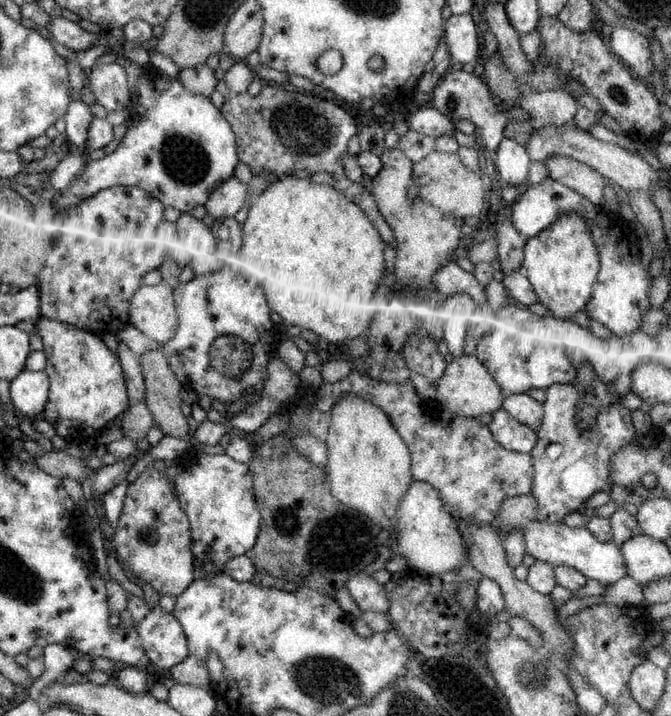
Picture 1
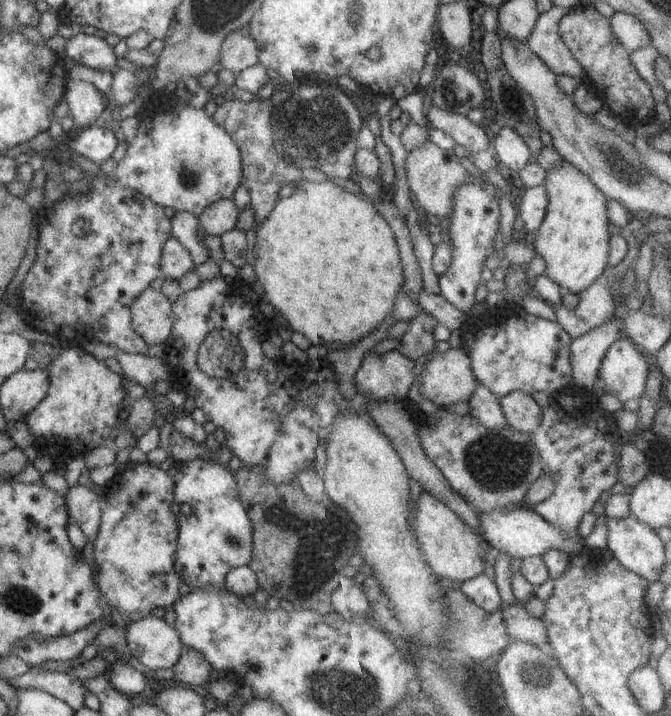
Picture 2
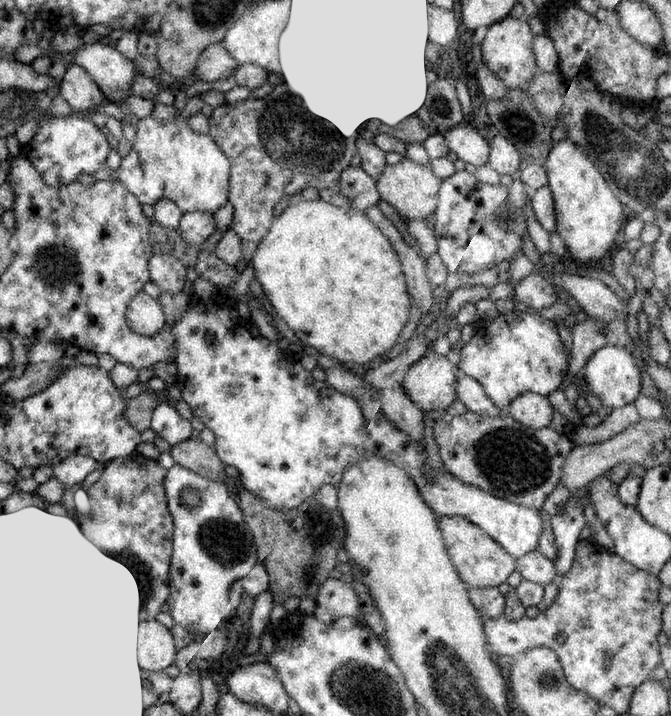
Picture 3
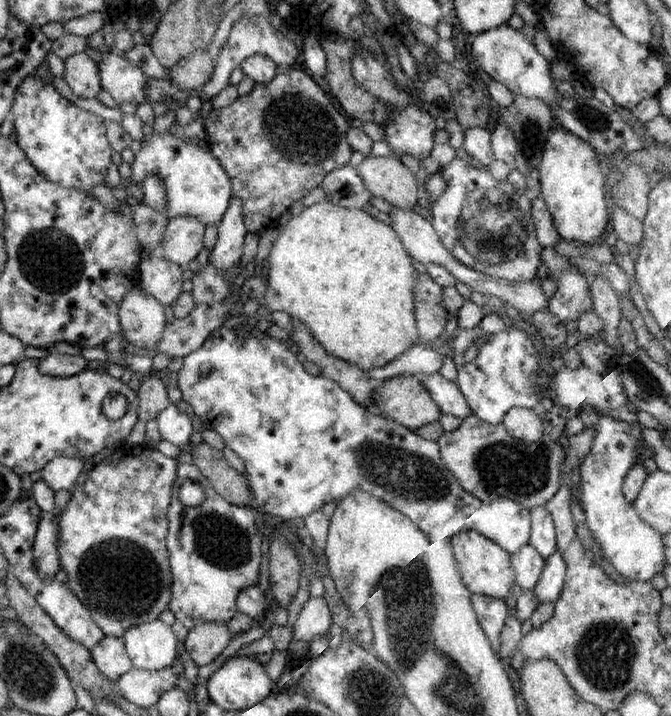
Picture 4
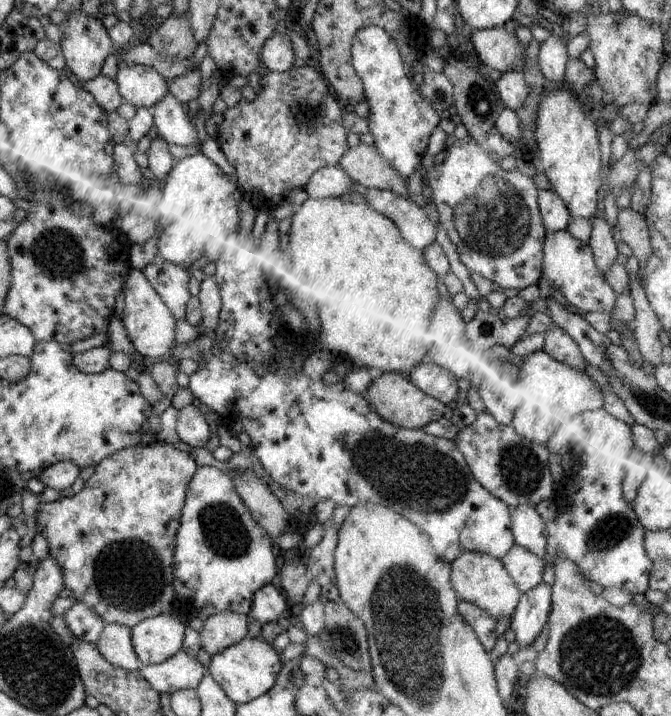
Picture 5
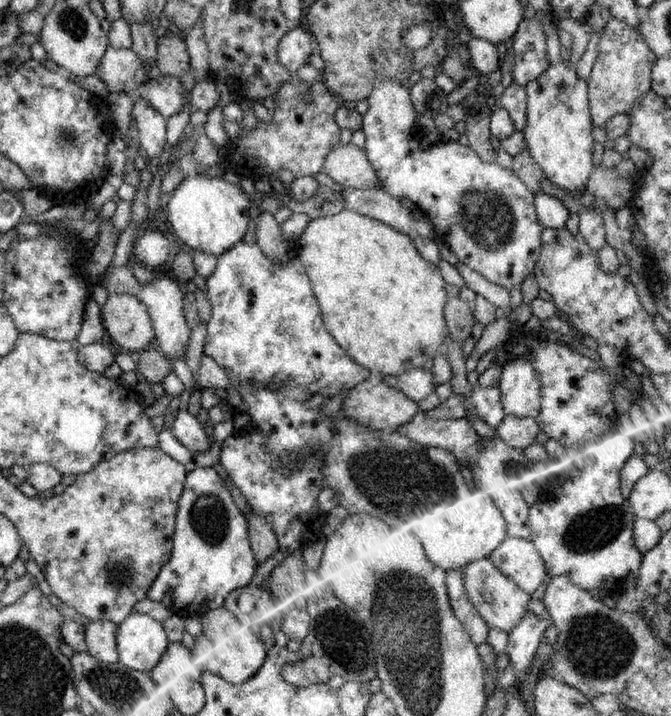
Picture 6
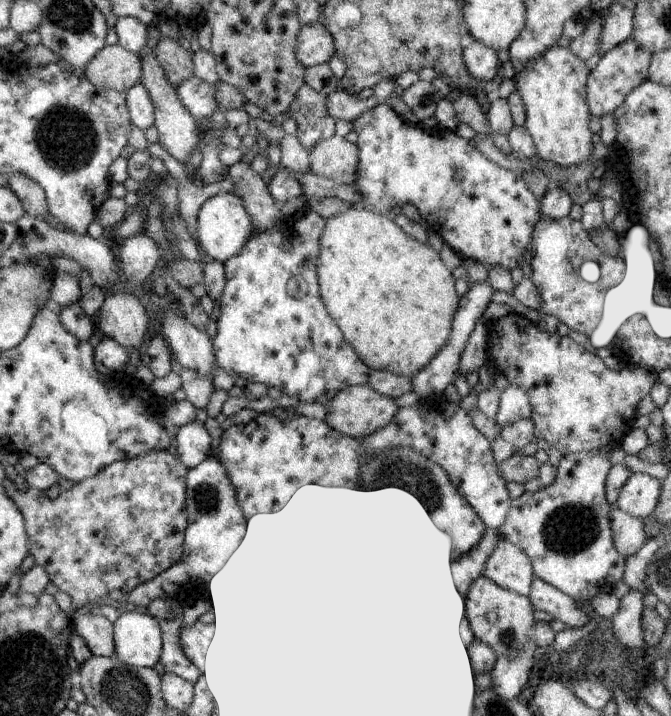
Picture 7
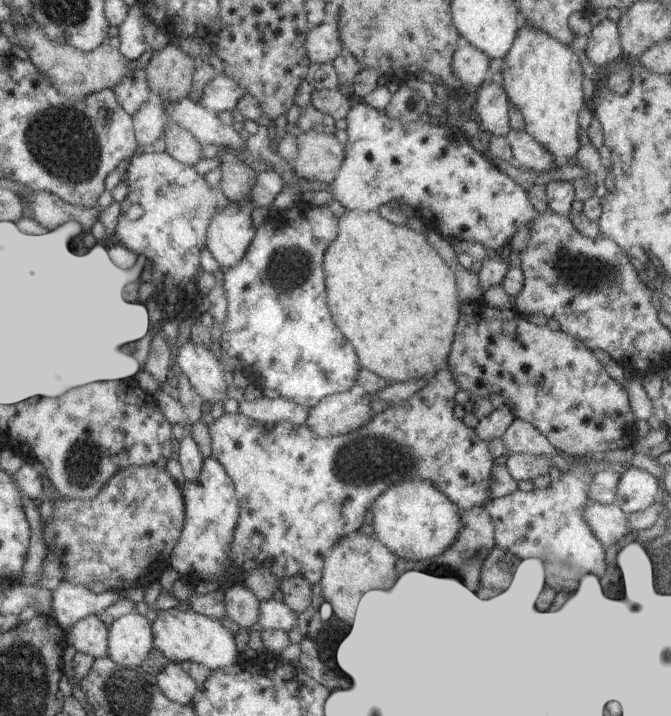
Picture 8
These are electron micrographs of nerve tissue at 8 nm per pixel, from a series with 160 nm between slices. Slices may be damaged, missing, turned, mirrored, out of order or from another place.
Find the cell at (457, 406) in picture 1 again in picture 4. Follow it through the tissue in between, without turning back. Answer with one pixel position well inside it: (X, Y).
(404, 401)

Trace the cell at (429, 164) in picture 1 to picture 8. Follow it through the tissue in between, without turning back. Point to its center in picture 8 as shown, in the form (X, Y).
(320, 156)

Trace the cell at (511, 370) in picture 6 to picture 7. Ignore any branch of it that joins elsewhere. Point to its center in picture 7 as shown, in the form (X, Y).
(514, 405)

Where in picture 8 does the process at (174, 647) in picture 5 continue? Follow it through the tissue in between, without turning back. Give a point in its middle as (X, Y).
(130, 641)

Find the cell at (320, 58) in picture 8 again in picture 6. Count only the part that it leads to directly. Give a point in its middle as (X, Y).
(296, 48)

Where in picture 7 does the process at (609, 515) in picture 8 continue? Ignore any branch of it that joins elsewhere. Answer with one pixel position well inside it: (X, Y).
(629, 537)

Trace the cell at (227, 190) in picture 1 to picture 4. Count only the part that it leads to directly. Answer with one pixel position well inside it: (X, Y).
(184, 238)

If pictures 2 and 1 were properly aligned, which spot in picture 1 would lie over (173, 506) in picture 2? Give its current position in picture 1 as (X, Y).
(178, 501)

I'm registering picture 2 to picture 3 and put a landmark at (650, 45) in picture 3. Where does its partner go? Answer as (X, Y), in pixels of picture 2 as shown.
(644, 47)

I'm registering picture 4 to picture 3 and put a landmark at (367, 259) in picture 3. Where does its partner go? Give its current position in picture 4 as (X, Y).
(366, 257)

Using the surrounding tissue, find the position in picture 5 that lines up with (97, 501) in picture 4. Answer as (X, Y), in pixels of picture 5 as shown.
(107, 497)

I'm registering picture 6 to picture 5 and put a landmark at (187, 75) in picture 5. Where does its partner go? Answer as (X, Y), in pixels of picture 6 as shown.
(186, 80)

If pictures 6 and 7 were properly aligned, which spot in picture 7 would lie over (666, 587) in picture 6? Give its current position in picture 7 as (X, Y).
(661, 590)

